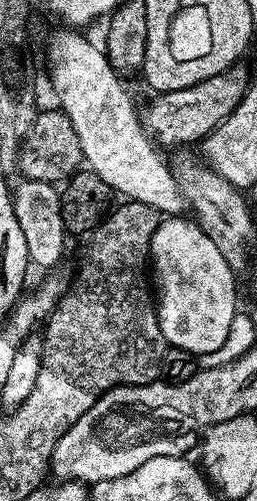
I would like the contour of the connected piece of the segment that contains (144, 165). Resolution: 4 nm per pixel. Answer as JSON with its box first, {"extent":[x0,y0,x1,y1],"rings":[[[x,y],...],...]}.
{"extent":[47,29,188,215],"rings":[[[67,29],[61,31],[63,32],[55,34],[47,45],[47,61],[51,64],[51,85],[55,88],[56,99],[59,100],[58,108],[65,115],[69,115],[73,131],[77,131],[86,168],[105,179],[112,194],[119,196],[120,193],[120,198],[145,203],[160,215],[182,214],[188,208],[188,203],[179,190],[173,169],[159,158],[160,150],[149,140],[137,109],[135,113],[135,105],[123,86],[126,84],[112,68],[106,52],[96,42],[95,46],[93,42],[75,34],[78,32]]]}

